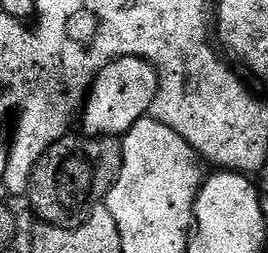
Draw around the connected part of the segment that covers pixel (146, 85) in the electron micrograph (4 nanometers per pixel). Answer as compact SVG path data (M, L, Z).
M126 56L107 64L95 75L95 82L85 97L81 109L81 124L89 136L122 138L127 131L148 115L151 103L156 103L161 92L161 76L148 60L139 56Z

